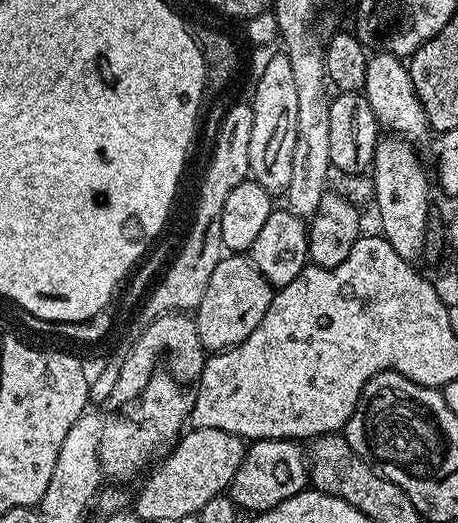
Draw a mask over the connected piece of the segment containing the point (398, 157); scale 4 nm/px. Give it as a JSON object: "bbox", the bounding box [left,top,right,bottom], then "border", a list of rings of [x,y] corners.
{"bbox":[372,134,432,262],"border":[[[386,134],[379,139],[376,146],[376,154],[372,165],[372,179],[374,182],[373,207],[378,207],[378,220],[382,223],[381,235],[386,237],[386,241],[400,254],[400,258],[411,262],[417,261],[417,256],[421,257],[426,251],[427,225],[432,220],[430,215],[430,180],[426,177],[426,172],[422,169],[422,164],[418,161],[418,156],[414,153],[415,145],[399,138],[393,134]]]}

